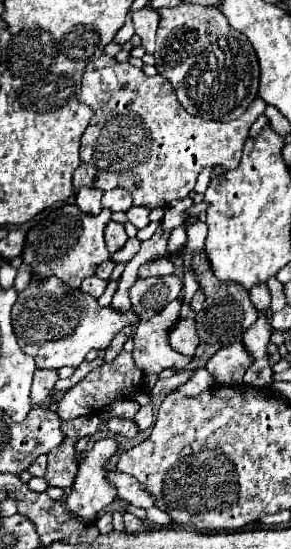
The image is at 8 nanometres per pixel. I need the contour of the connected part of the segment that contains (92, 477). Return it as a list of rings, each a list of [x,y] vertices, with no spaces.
[[[103,438],[93,444],[85,462],[79,466],[73,488],[67,496],[67,508],[73,516],[81,520],[93,520],[109,506],[117,494],[115,488],[105,478],[105,460],[117,452],[115,438]]]

